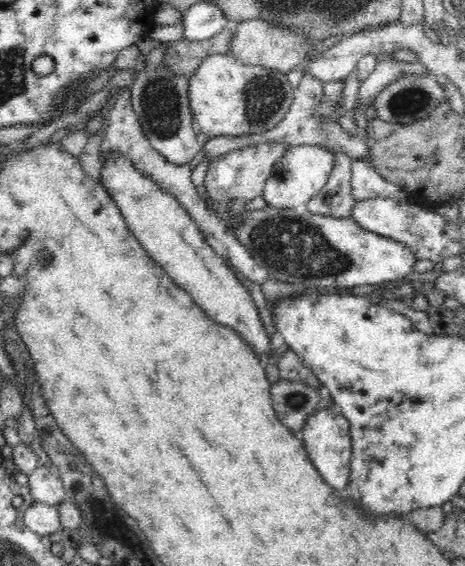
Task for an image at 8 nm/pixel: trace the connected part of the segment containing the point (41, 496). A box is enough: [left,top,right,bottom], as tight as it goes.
[28,464,65,505]

